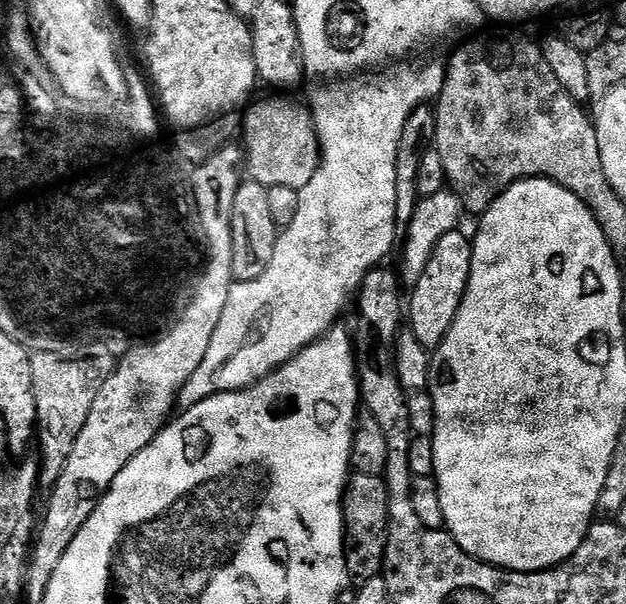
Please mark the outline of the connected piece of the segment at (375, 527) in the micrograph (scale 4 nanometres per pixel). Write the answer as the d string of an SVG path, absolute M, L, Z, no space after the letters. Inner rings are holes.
M354 473L342 493L342 528L346 551L346 576L351 582L361 583L379 576L386 554L388 531L388 491L382 477Z

